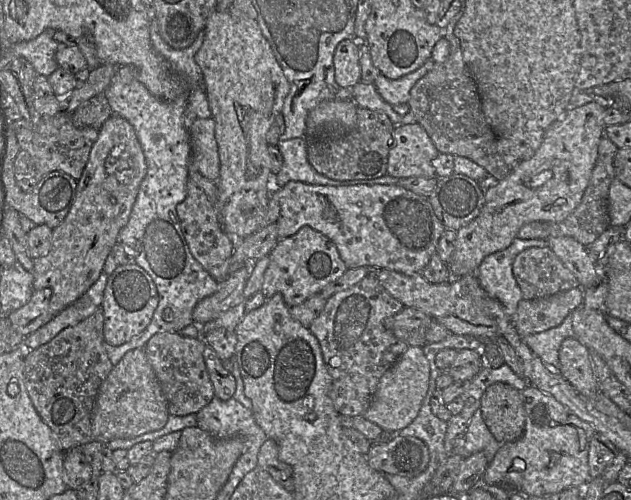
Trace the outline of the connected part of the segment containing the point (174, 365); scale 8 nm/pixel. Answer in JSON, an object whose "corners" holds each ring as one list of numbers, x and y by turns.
{"corners":[[166,331,153,335,145,346,171,415,196,414,214,397,214,387,203,356,205,344,202,337,187,337,177,331]]}

